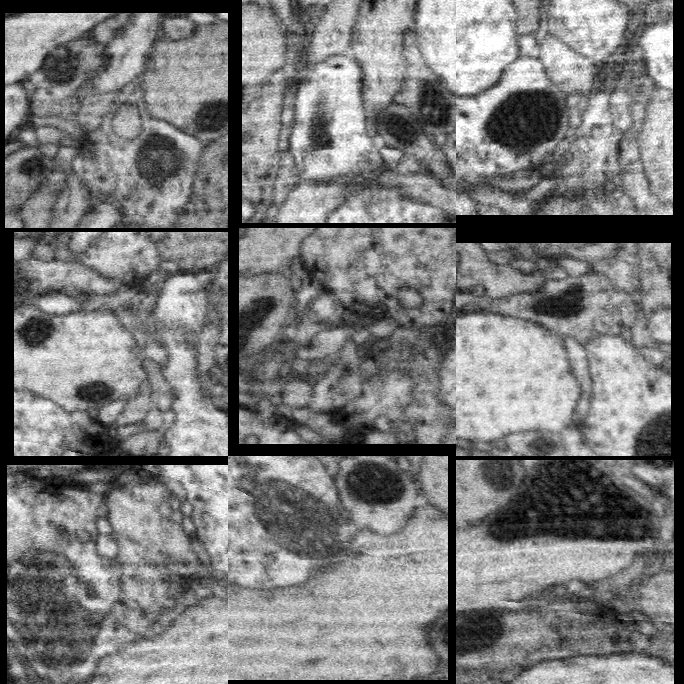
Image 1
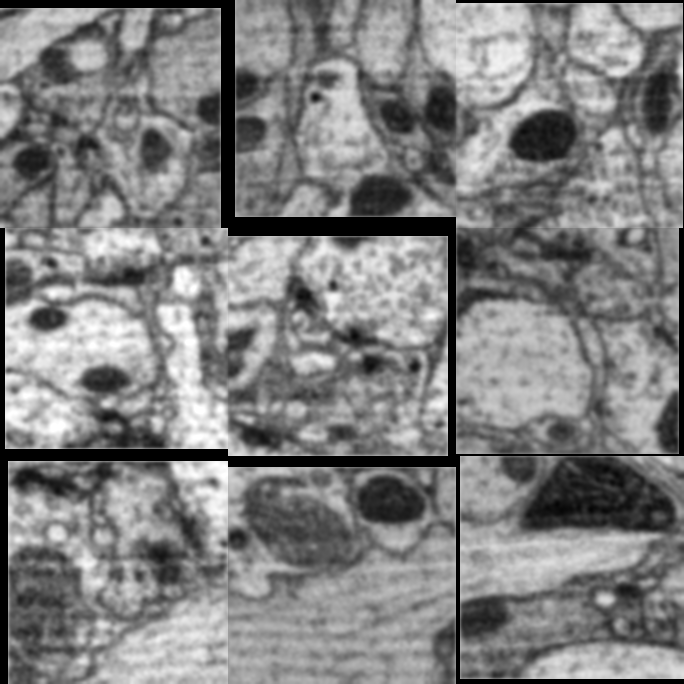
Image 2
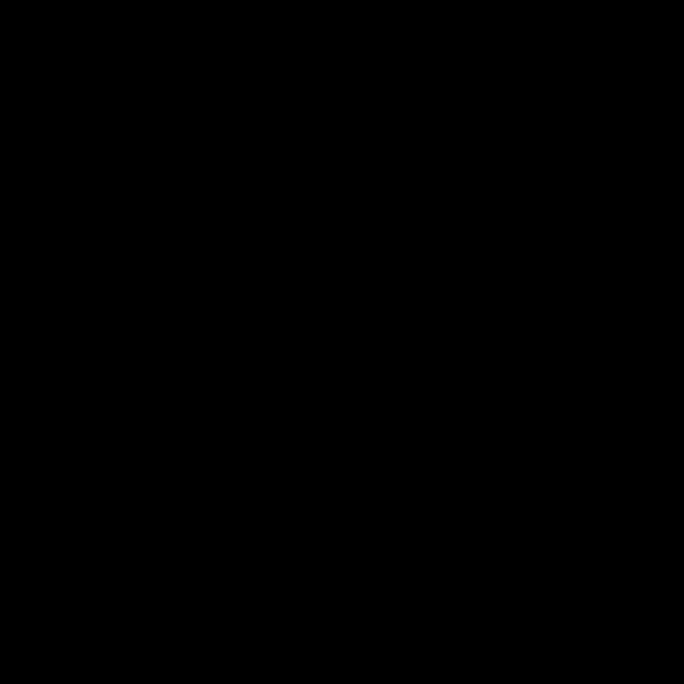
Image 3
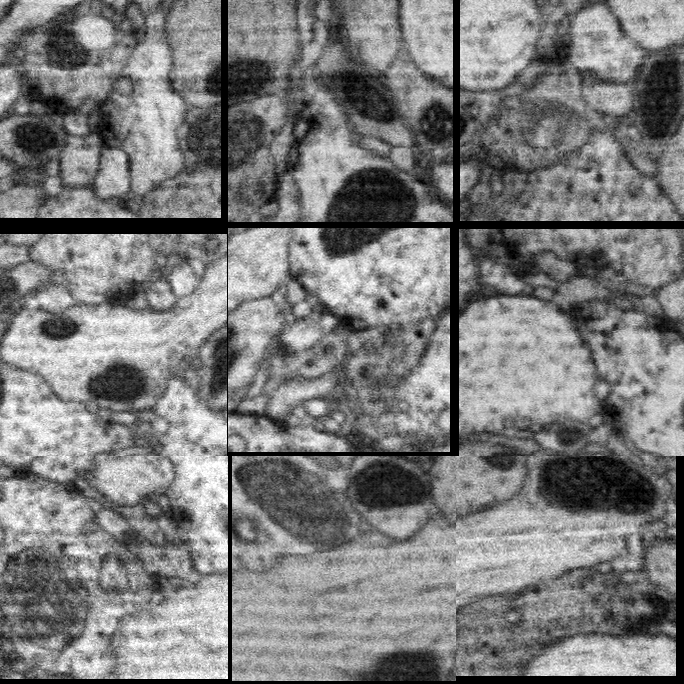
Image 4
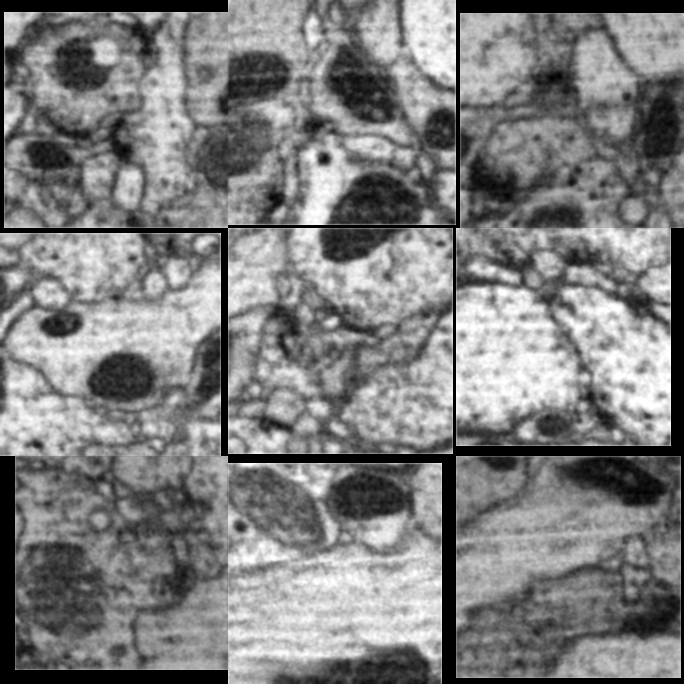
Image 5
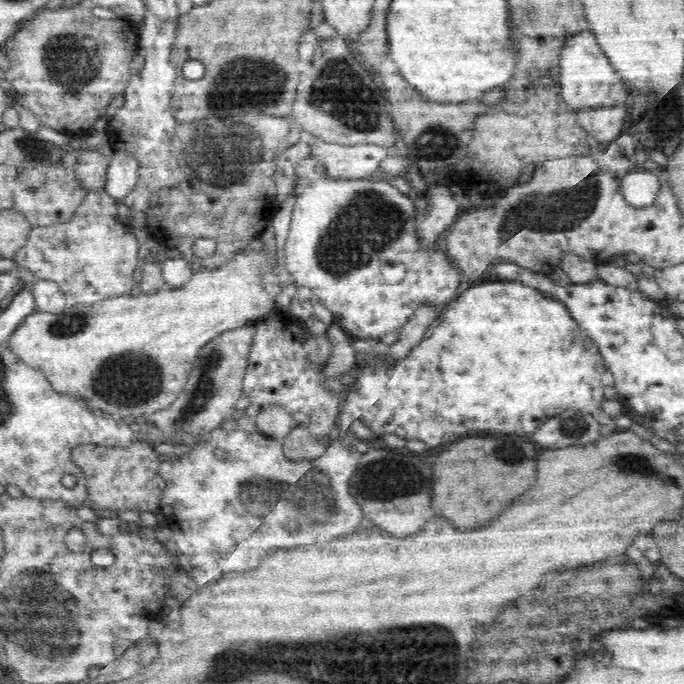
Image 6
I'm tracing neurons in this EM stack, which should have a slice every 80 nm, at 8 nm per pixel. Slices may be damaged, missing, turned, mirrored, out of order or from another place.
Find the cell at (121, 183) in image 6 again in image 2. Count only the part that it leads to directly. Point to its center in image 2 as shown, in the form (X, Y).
(108, 208)

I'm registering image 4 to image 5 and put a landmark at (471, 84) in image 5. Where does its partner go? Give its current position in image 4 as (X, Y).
(471, 65)

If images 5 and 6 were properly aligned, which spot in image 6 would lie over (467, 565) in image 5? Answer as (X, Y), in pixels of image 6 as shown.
(480, 562)

